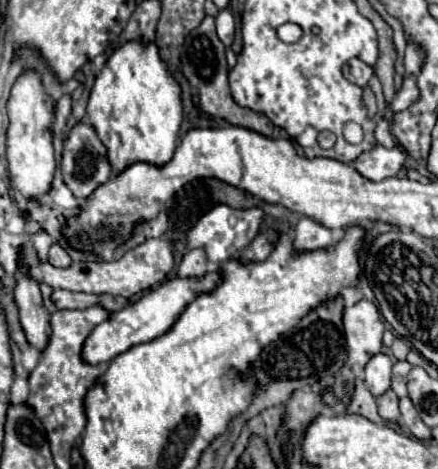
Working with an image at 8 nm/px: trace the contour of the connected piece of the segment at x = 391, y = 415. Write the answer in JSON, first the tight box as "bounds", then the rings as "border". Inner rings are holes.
{"bounds":[378,389,400,421],"border":[[[388,389],[388,393],[384,393],[384,397],[380,397],[378,401],[378,413],[384,421],[398,421],[400,419],[400,411],[398,411],[398,397],[394,395],[392,389]]]}

